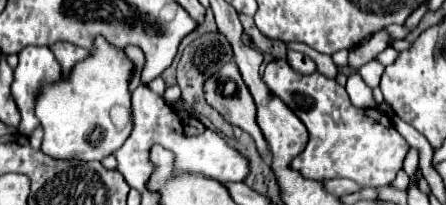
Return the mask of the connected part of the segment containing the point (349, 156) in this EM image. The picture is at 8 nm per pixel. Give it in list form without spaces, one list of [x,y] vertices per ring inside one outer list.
[[[286,59],[270,61],[262,81],[272,95],[282,99],[298,115],[310,133],[306,149],[292,161],[292,167],[306,179],[344,177],[364,187],[388,187],[394,181],[410,145],[384,111],[354,107],[346,89],[336,79],[328,79],[318,71],[302,75]]]

